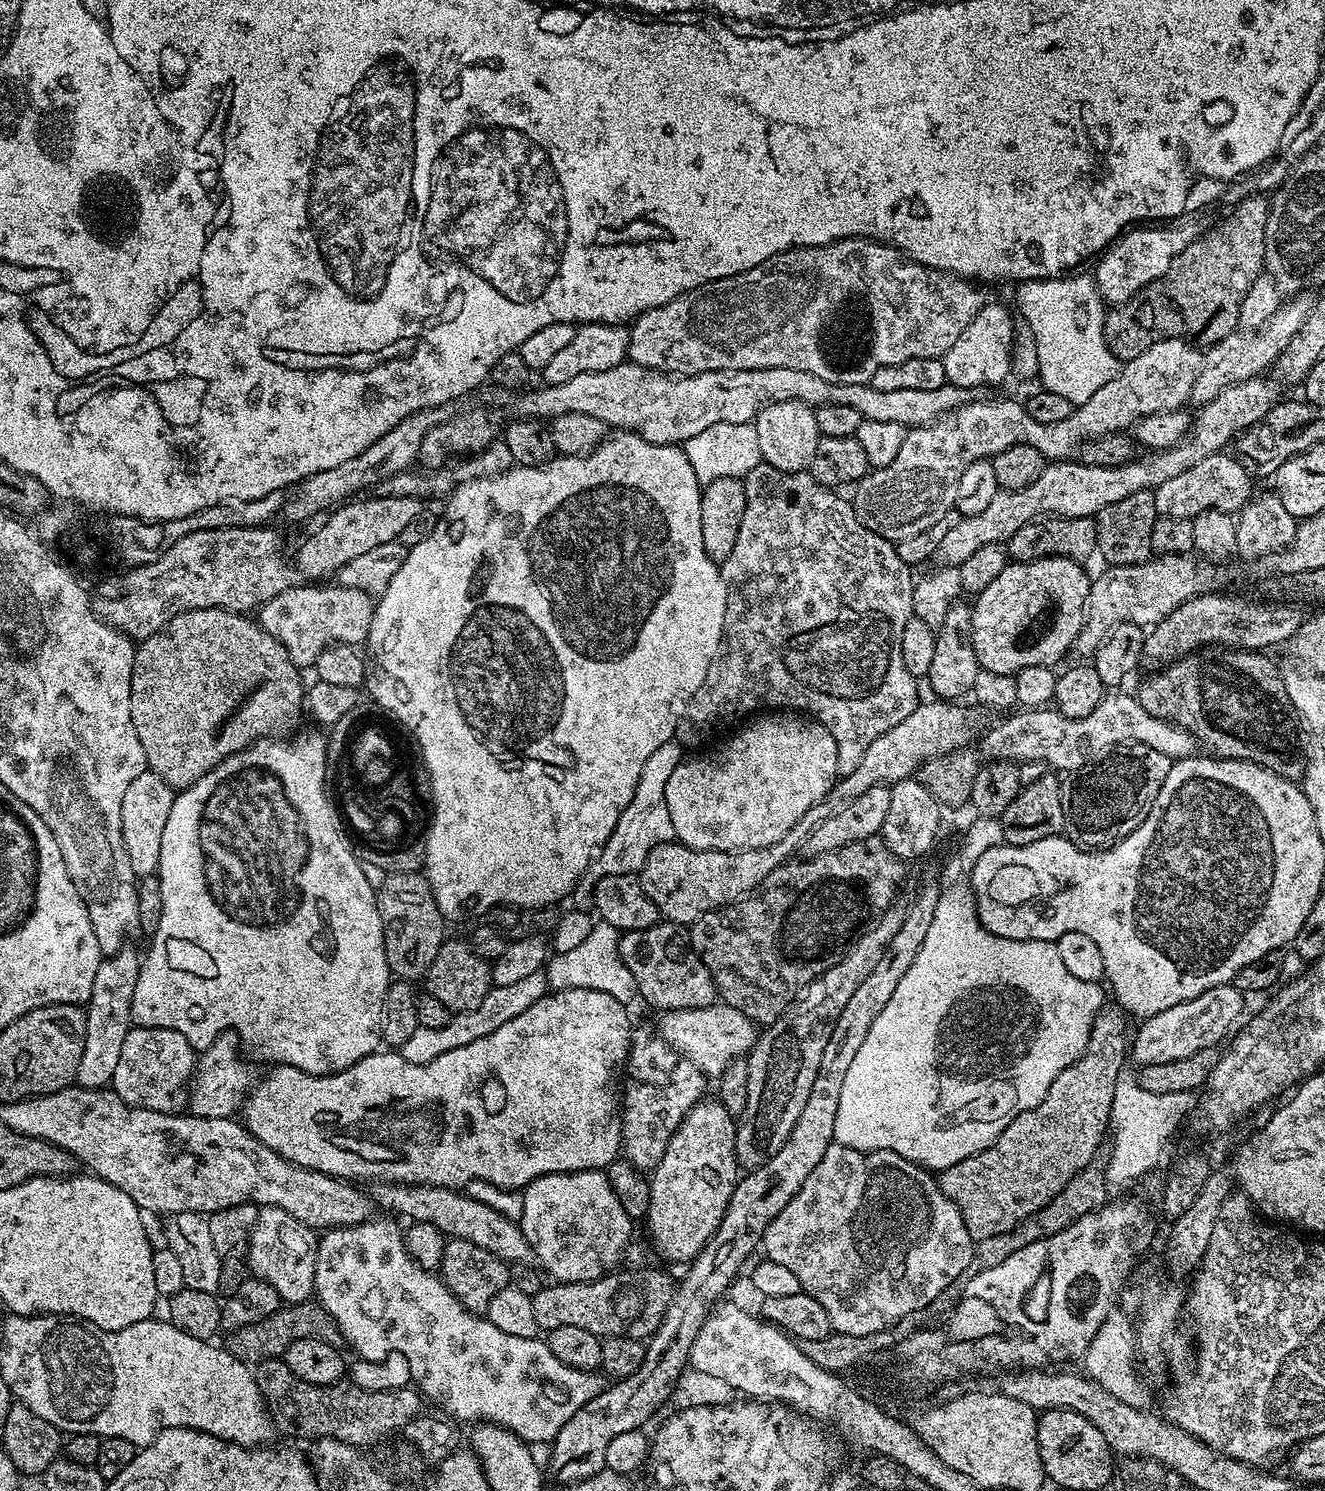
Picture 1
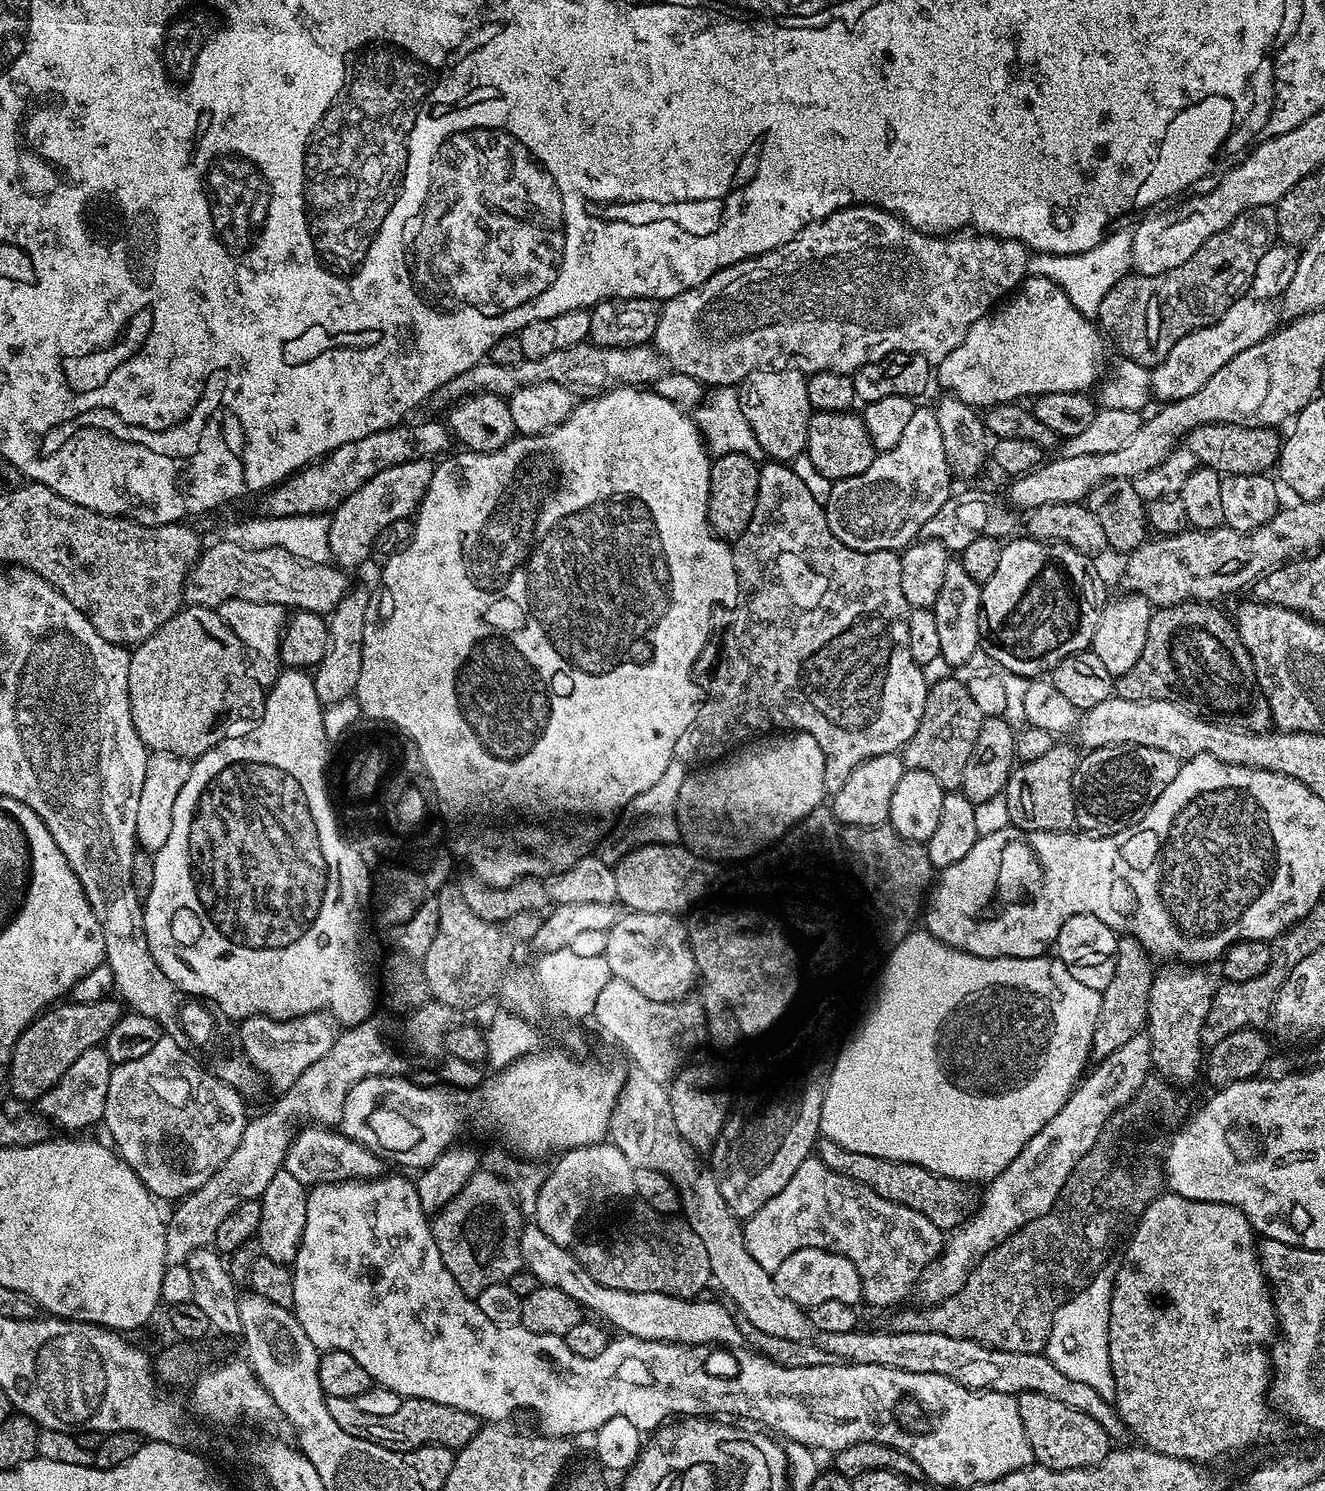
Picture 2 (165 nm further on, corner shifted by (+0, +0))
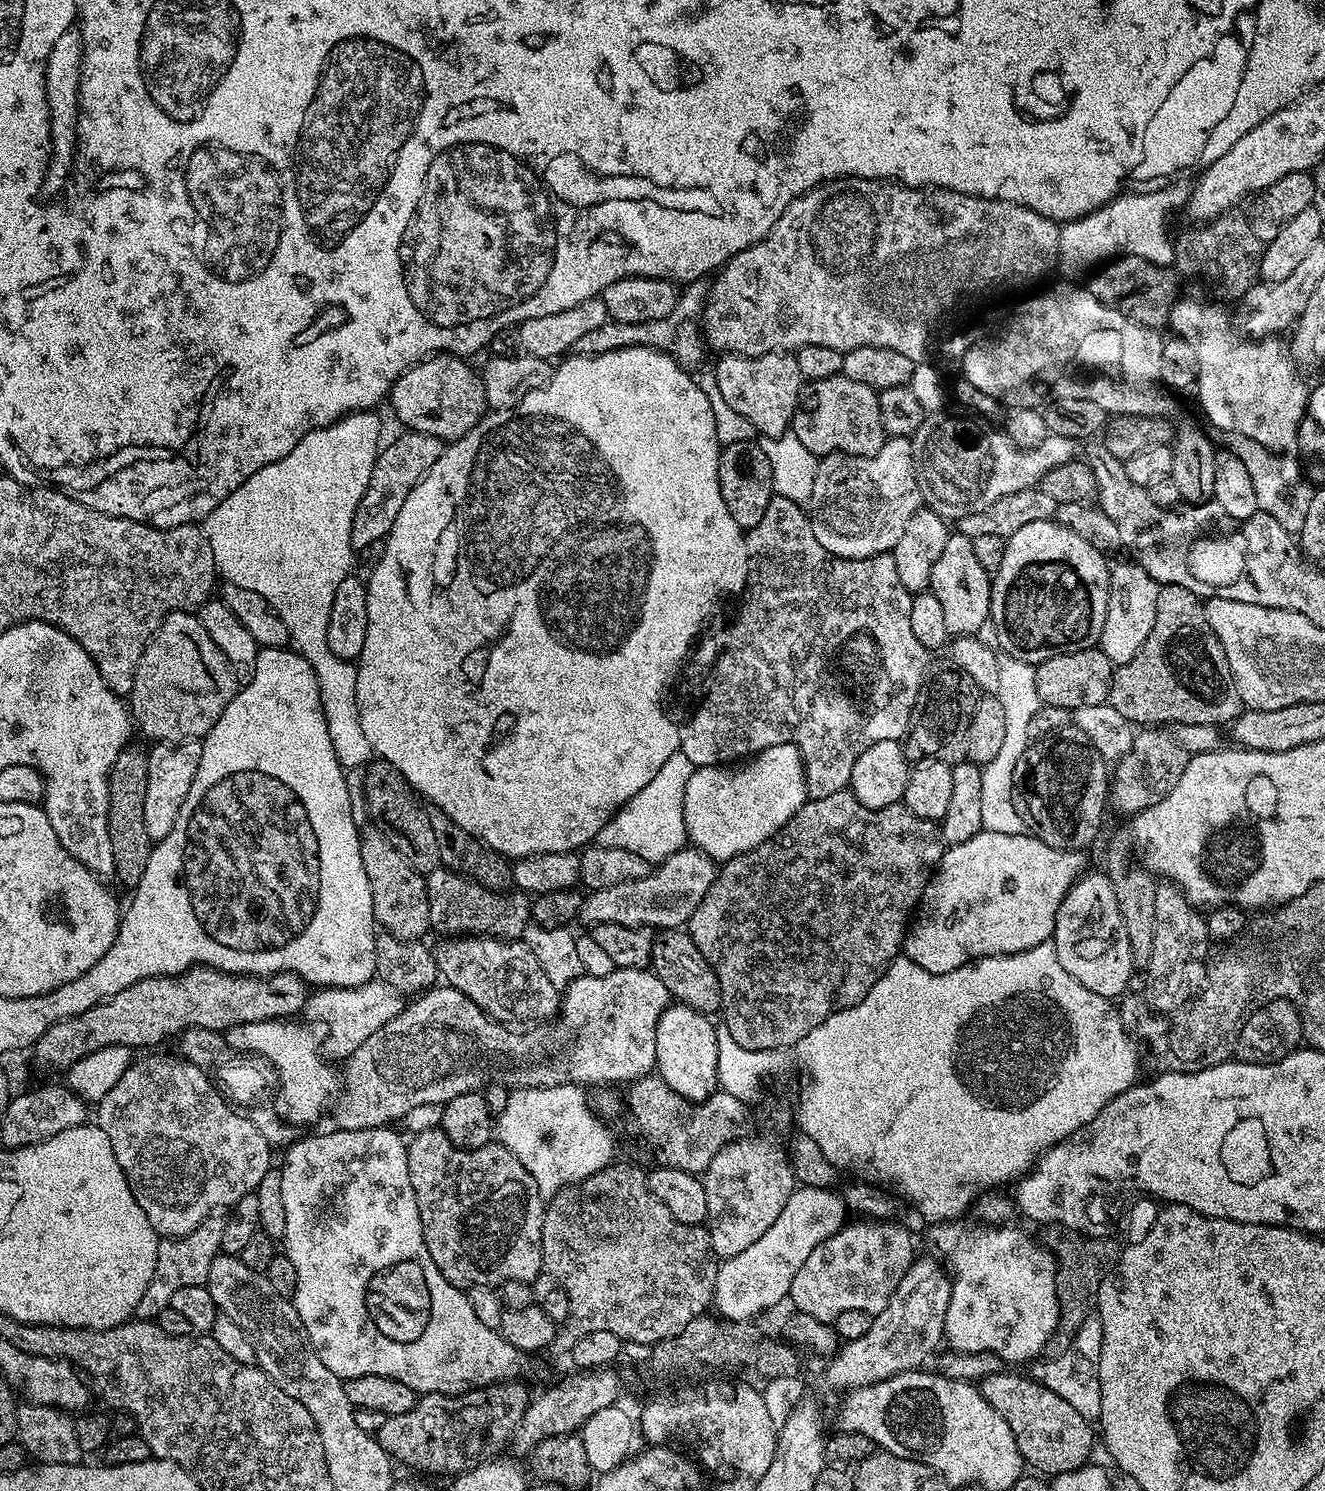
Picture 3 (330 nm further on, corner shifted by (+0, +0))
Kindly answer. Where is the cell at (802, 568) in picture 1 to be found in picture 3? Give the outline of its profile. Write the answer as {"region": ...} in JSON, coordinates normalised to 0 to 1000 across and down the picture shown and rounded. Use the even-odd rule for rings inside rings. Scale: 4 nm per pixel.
{"region":[[[583,332],[581,339],[578,339],[578,345],[575,345],[575,350],[572,353],[564,355],[565,366],[565,390],[560,398],[562,403],[558,405],[558,411],[555,413],[555,419],[552,419],[552,427],[551,433],[546,435],[539,443],[539,447],[534,457],[534,465],[525,478],[522,478],[517,485],[516,492],[512,502],[521,508],[523,514],[532,515],[537,512],[552,513],[553,511],[567,508],[571,504],[588,499],[600,499],[607,510],[607,526],[610,529],[612,536],[623,535],[623,533],[638,531],[642,526],[642,519],[645,516],[645,511],[652,504],[657,503],[660,498],[666,496],[682,497],[685,492],[685,487],[688,484],[688,477],[691,469],[697,459],[697,454],[701,450],[701,435],[690,428],[690,422],[687,420],[687,406],[689,398],[681,393],[678,388],[678,380],[675,380],[675,374],[672,372],[666,373],[654,373],[650,376],[639,376],[635,373],[626,372],[617,361],[614,361],[614,353],[610,348],[610,344],[605,339],[596,337],[596,334]]]}

